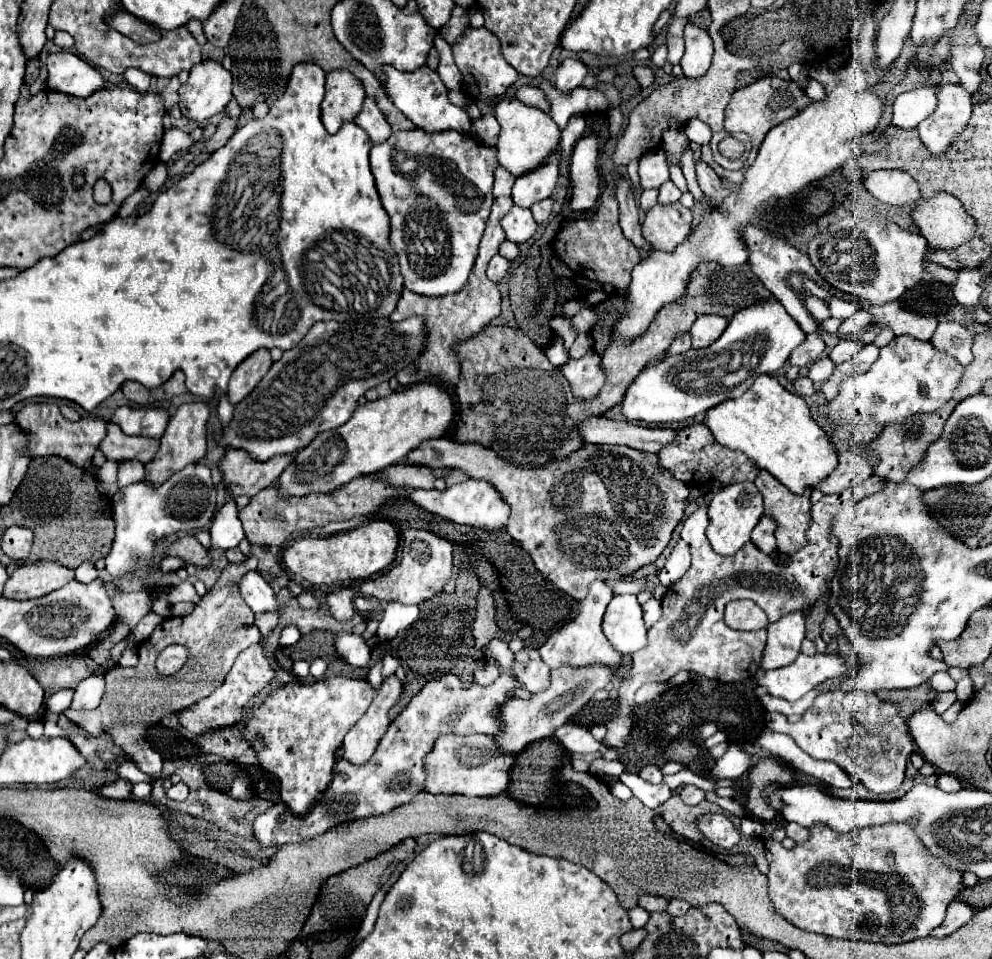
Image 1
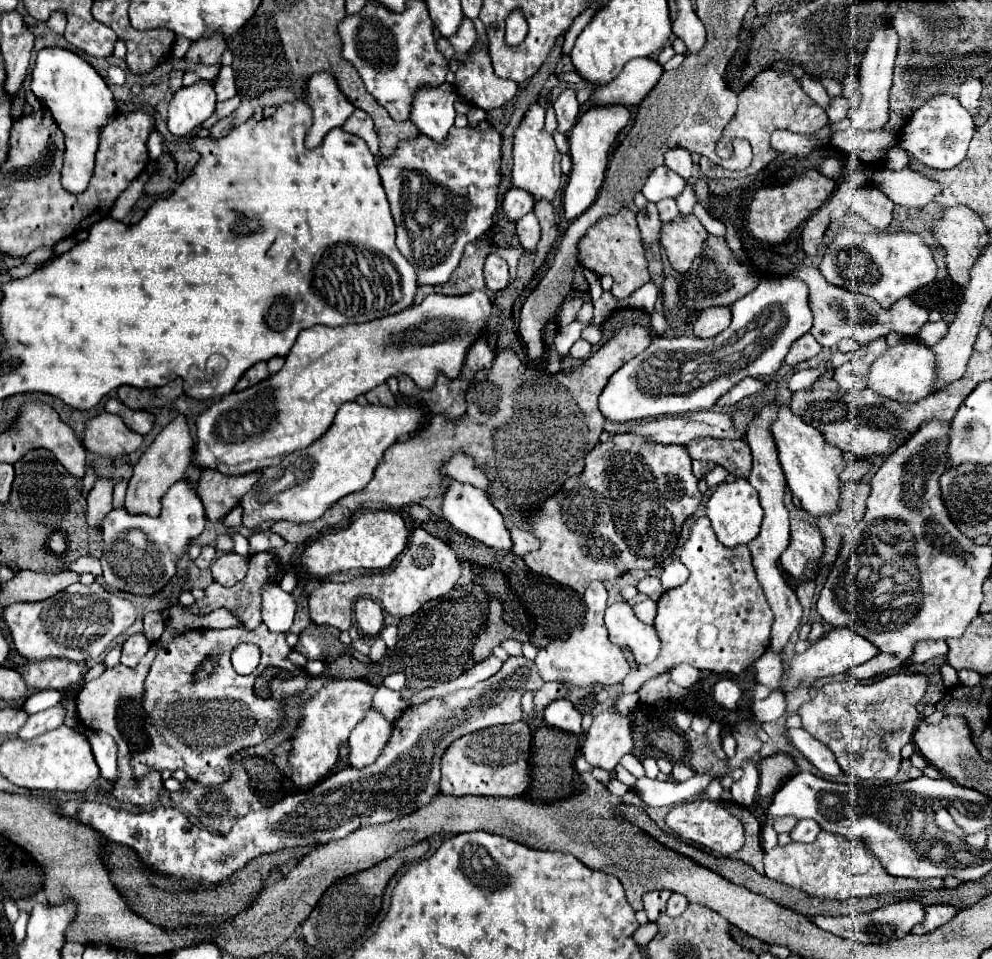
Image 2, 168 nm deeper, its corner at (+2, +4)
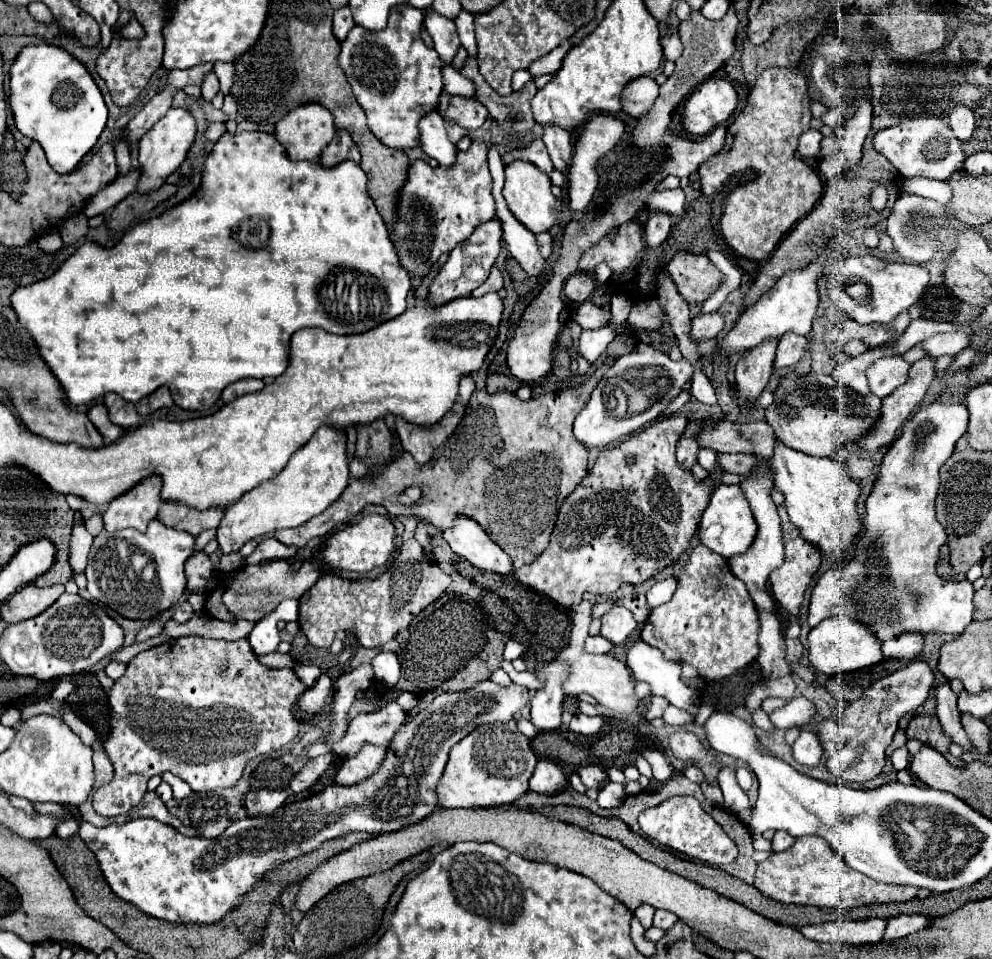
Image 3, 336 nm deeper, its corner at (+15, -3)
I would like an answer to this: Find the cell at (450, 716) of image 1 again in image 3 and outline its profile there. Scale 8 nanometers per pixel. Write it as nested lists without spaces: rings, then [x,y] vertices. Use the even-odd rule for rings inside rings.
[[[490,680],[476,684],[468,692],[446,692],[434,698],[434,702],[418,712],[410,724],[400,726],[396,732],[388,756],[382,762],[382,768],[368,780],[356,786],[328,786],[324,792],[314,794],[302,802],[286,804],[274,810],[268,816],[248,816],[232,822],[218,838],[188,838],[182,836],[168,824],[150,818],[130,820],[126,824],[112,824],[106,828],[96,828],[88,822],[80,822],[78,836],[94,852],[100,872],[108,886],[118,898],[140,908],[140,912],[174,922],[174,924],[214,924],[220,922],[232,908],[238,908],[244,902],[244,896],[276,866],[290,862],[302,854],[316,850],[326,840],[344,836],[348,832],[394,832],[408,824],[424,820],[438,804],[436,784],[448,762],[448,754],[454,744],[458,744],[466,734],[470,734],[478,724],[484,722],[508,722],[514,714],[528,704],[528,688],[512,684],[502,688]]]

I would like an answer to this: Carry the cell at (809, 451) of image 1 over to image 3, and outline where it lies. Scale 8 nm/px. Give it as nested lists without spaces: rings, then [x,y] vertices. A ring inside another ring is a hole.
[[[776,442],[770,462],[774,466],[774,486],[786,496],[784,504],[788,508],[788,516],[800,528],[804,540],[814,544],[822,554],[842,556],[862,530],[856,506],[860,496],[858,482],[852,480],[834,458],[808,456],[784,446],[782,442]]]

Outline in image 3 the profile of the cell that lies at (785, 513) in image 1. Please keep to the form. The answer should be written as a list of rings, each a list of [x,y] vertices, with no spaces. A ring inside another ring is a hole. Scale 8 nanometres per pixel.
[[[778,506],[778,514],[782,518],[782,532],[784,532],[784,546],[786,546],[786,560],[784,564],[774,570],[770,574],[770,588],[772,588],[772,594],[774,594],[774,600],[778,602],[778,606],[786,612],[788,616],[788,628],[786,628],[786,638],[798,638],[801,632],[801,626],[798,624],[798,610],[800,610],[800,604],[804,600],[804,590],[808,588],[814,572],[818,570],[820,566],[820,550],[816,550],[816,546],[808,544],[796,526],[792,526],[788,514],[786,514],[786,506]]]

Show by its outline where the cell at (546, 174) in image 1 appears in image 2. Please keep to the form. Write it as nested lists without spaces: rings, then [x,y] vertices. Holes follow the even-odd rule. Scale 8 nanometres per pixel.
[[[511,187],[505,195],[505,201],[503,201],[503,211],[507,215],[507,219],[511,221],[517,221],[519,217],[523,217],[525,213],[529,213],[535,205],[535,199],[533,195],[521,191],[519,187]]]

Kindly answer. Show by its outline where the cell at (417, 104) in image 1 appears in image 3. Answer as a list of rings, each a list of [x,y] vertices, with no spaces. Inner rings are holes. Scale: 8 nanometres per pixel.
[[[430,112],[420,120],[420,144],[422,150],[442,168],[452,168],[456,164],[458,148],[450,142],[444,128],[444,120],[438,112]]]

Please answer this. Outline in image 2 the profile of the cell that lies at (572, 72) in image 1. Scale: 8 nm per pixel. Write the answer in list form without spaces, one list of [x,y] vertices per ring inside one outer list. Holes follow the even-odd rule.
[[[571,89],[561,91],[559,97],[555,99],[553,107],[555,107],[555,113],[557,113],[557,123],[559,123],[557,129],[563,135],[567,135],[569,129],[575,125],[575,121],[579,117],[579,103],[577,103],[575,91],[571,91]]]

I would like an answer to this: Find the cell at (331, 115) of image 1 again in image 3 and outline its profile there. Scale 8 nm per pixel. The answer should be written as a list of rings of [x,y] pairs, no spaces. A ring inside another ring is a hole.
[[[308,104],[308,106],[298,106],[288,116],[284,116],[280,120],[280,124],[276,124],[274,134],[282,142],[290,160],[316,160],[316,158],[320,158],[320,154],[328,146],[328,142],[334,138],[336,126],[334,126],[332,114],[324,106]]]

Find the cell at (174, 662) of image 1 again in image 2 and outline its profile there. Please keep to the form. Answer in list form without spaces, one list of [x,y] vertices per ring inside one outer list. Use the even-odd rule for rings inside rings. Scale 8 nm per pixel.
[[[265,623],[253,631],[241,626],[189,631],[163,647],[145,679],[143,707],[147,705],[149,723],[145,729],[151,747],[143,753],[133,753],[135,775],[143,777],[149,769],[183,769],[189,779],[205,785],[227,781],[231,771],[229,757],[237,749],[267,739],[281,721],[283,701],[307,687],[305,671],[289,661],[289,653],[291,647],[285,643],[285,633],[273,633]],[[239,643],[255,643],[261,649],[261,663],[251,675],[239,675],[231,667],[231,651]],[[207,655],[217,655],[217,669],[209,679],[195,683],[191,673]]]

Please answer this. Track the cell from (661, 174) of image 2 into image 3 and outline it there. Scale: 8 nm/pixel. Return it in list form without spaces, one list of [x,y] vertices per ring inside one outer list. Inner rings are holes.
[[[664,190],[664,192],[652,192],[648,196],[648,208],[660,208],[672,216],[680,216],[684,210],[684,190]]]

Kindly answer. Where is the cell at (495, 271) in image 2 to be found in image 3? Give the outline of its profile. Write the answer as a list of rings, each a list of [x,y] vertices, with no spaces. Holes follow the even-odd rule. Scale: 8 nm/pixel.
[[[492,266],[492,272],[490,272],[488,280],[486,280],[484,284],[480,284],[480,286],[472,292],[472,296],[484,296],[486,292],[498,292],[498,290],[502,290],[502,288],[504,288],[502,270],[496,268],[496,266]]]

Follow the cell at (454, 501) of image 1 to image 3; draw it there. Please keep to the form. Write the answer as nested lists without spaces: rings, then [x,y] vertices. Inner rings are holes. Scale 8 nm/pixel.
[[[456,518],[456,526],[442,532],[452,552],[468,560],[472,566],[484,572],[496,572],[508,576],[514,572],[512,558],[488,538],[484,528],[470,518]]]

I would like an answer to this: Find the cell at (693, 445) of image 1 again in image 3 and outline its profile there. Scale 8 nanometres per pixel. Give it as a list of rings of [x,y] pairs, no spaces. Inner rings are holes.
[[[722,454],[720,456],[720,466],[726,472],[732,472],[732,474],[748,474],[748,470],[752,470],[752,466],[756,466],[756,456],[750,456],[750,454]]]

